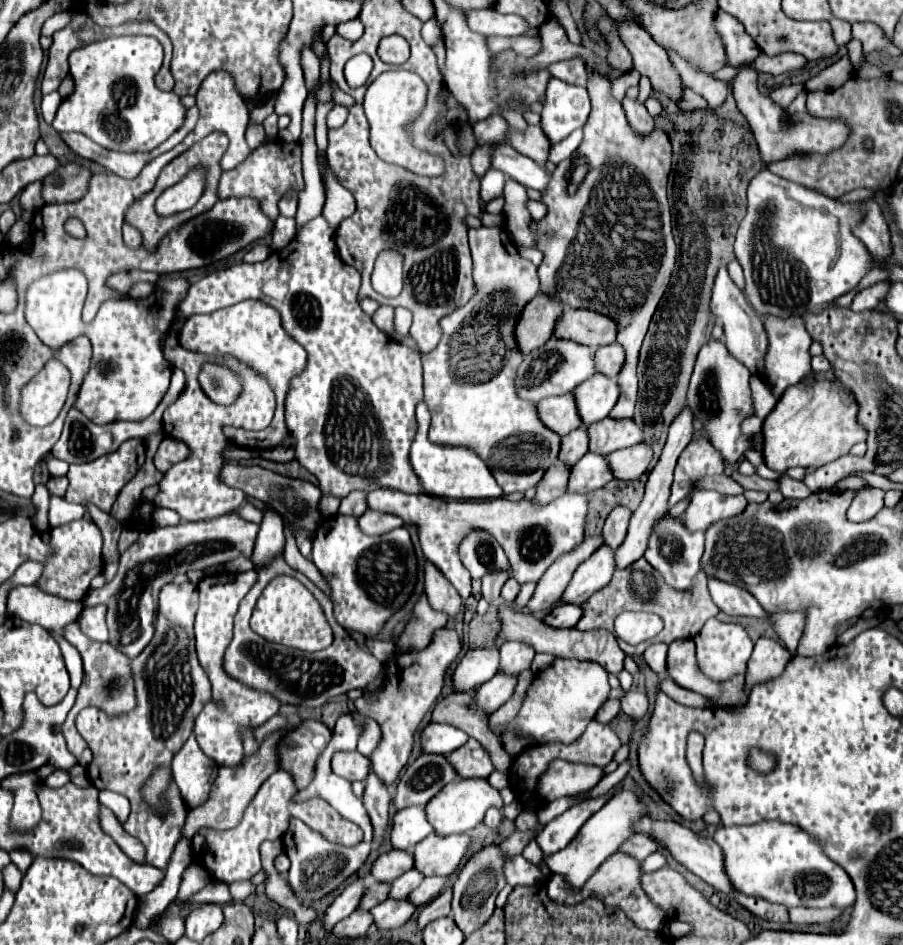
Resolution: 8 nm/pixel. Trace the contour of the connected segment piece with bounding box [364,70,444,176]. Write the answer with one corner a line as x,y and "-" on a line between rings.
392,70
392,72
384,72
382,76
378,76
370,84
366,98
364,98
364,110
372,128
370,142
376,154
390,164
402,166
418,176
440,176
444,170
444,162
438,156
418,150
414,144
410,144
408,132
404,130
404,126
420,114
424,100
426,100
426,84
414,72

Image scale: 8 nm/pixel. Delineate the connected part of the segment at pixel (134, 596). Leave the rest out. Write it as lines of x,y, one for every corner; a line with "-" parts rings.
234,512
212,518
212,520
200,520
200,522
180,522
176,526
150,526
146,530
140,532
138,540
124,550
122,558
120,558
120,566
118,566
118,574
114,576
114,580
110,580
104,588
98,590
90,590
84,598
86,604
104,604
108,608
106,612
106,624
108,624
108,644
112,644
116,650
124,652
124,656
128,658
136,658
142,648
148,644
148,640
152,640
152,632
154,632
154,618
156,618
156,596
160,592
160,588
168,582
174,580
174,576
180,572
188,572
188,570
206,570
210,566
216,564
226,564
230,560
236,560
240,554
250,558
252,550
254,550
254,540
258,534
260,526
242,520
240,516
236,516

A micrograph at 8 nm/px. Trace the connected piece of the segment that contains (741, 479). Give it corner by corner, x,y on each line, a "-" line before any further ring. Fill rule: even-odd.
734,470
730,474
744,490
764,490
764,492
772,492
772,490
778,490
778,484
774,480
766,480
766,478
760,478
758,474
752,474
752,476
742,476
738,470

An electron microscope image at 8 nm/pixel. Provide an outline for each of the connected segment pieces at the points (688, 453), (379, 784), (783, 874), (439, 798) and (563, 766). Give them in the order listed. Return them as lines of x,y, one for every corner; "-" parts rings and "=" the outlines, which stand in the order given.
694,432
690,444
684,448
684,452
678,458
676,470
674,470
674,482
670,488
670,500
668,504
674,506
680,502
688,492
692,490
694,482
706,474
720,474
724,472
724,460
722,454
712,446
708,438
=
370,772
364,782
366,782
366,786
364,786
362,802
364,802
364,808
368,810
368,816
374,826
374,838
380,842
384,828
388,826
388,820
390,820
388,808
390,808
392,796
390,796
390,790
384,786
384,782
374,772
=
760,822
752,826
718,826
714,840
724,852
724,872
734,892
758,896
774,904
808,908
848,908
856,900
848,874
822,852
814,838
794,824
=
470,778
470,780
454,780
450,784
446,784
438,794
436,794
436,800
430,800
426,804
426,818
428,822
432,824
434,828
434,834
436,836
450,836
450,834
464,834
472,828
476,828
486,810
490,806
496,806
496,808
502,808
502,798
500,798
500,792
496,788
492,788
488,784
488,780
482,780
482,778
=
552,760
546,772
538,778
536,792
540,794
540,800
552,802
562,796
586,792
594,788
600,780
602,780
602,768
598,766

